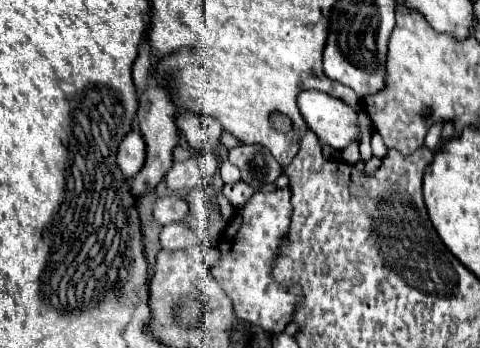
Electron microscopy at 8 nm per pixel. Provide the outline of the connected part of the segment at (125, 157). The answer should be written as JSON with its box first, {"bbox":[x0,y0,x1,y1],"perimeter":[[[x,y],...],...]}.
{"bbox":[117,131,145,179],"perimeter":[[[139,131],[127,133],[127,137],[121,141],[117,151],[117,167],[125,173],[127,179],[131,179],[145,161],[145,143]]]}

